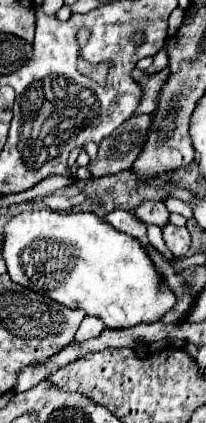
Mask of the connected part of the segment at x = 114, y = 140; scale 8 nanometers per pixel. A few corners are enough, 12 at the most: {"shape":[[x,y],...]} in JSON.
{"shape":[[152,114],[126,120],[100,142],[90,174],[130,168],[148,140]]}

